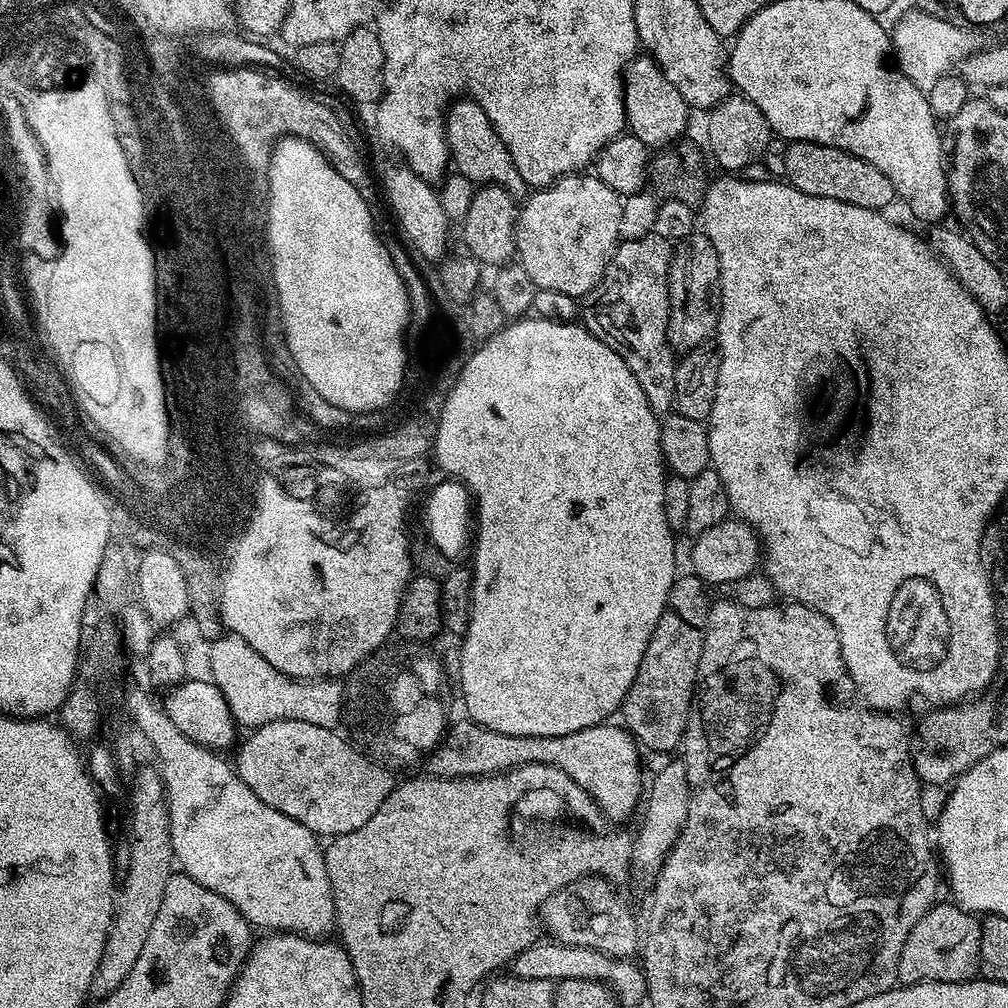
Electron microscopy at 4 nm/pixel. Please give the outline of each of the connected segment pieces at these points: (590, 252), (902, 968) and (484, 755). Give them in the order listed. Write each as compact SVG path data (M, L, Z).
M588 174L561 176L559 180L554 181L553 184L549 184L547 188L533 191L519 205L516 217L515 255L518 257L518 263L526 270L526 274L530 274L530 282L534 282L534 286L538 290L558 290L558 294L570 294L577 298L583 298L590 290L594 290L594 286L600 281L602 274L606 270L606 266L611 262L614 253L616 253L616 245L621 241L620 231L618 230L618 218L622 218L621 196L614 190L610 190L610 186L606 186L606 182L602 182L599 176L595 174L584 175Z
M937 902L910 930L902 946L902 958L898 958L898 981L901 985L921 984L927 980L934 982L954 982L961 984L973 979L980 970L980 926L981 921L975 915L961 910L955 903Z
M470 719L463 723L464 728L456 728L453 732L451 729L440 741L439 748L431 753L427 775L455 780L458 776L491 776L520 764L553 764L562 770L562 774L574 778L578 786L585 788L613 822L624 822L620 820L626 819L636 807L641 807L646 792L642 749L631 732L619 723L595 724L565 736L507 736Z

